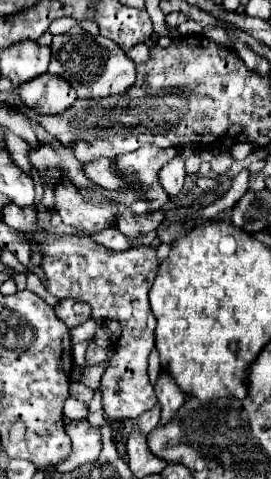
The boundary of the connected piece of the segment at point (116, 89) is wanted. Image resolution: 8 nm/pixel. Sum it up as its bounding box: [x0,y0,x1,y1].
[52,25,136,99]

